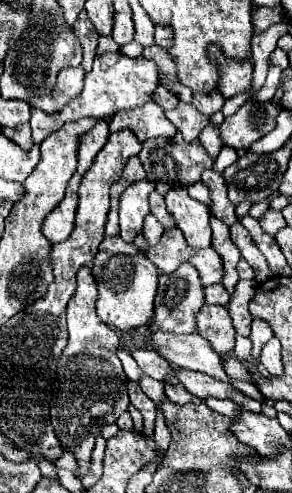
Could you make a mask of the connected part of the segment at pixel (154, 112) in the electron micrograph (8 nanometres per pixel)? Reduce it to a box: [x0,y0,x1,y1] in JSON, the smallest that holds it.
[108,100,178,142]

